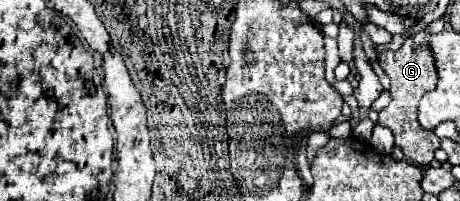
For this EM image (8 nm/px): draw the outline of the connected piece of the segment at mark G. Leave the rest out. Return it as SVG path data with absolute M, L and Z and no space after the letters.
M406 39L398 51L386 51L384 57L378 57L378 63L390 77L392 85L390 87L392 101L386 109L380 111L378 123L394 133L394 143L402 149L406 161L410 161L412 165L430 165L434 161L436 149L440 149L440 139L418 125L418 101L426 91L432 91L438 81L430 49L424 45L412 51L412 39Z

